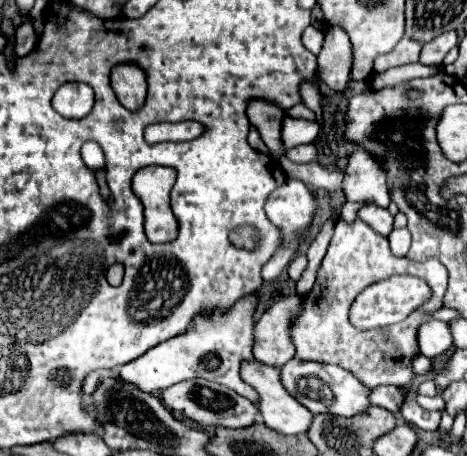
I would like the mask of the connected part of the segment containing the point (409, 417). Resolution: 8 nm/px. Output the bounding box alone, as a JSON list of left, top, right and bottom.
[402,410,442,430]

